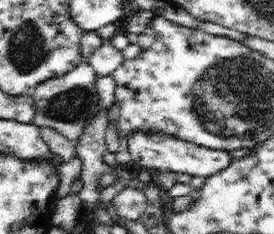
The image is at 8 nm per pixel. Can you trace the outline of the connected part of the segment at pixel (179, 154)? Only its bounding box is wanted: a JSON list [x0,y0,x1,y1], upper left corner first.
[126,132,236,178]

